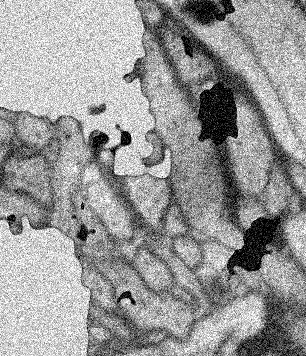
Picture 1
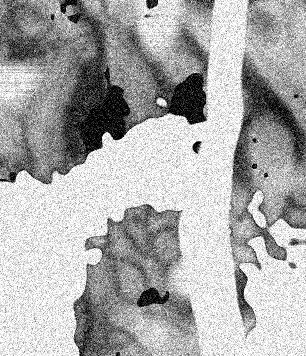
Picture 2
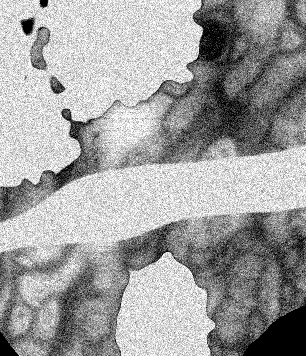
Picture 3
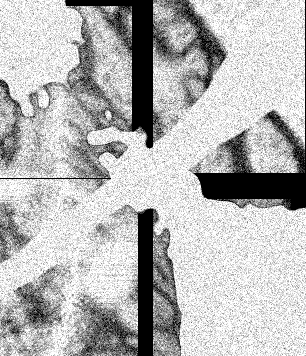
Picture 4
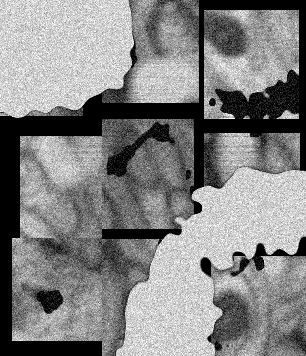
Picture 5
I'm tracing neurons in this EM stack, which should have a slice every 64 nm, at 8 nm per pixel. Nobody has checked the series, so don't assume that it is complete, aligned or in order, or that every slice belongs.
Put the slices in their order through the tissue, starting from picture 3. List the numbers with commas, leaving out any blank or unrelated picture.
3, 5, 2, 4, 1

